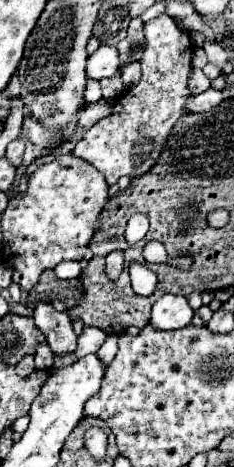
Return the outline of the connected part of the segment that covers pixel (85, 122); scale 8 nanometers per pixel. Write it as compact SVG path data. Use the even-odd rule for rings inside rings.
M100 98L98 102L92 102L92 104L86 104L82 110L80 110L80 116L78 116L78 126L74 130L74 136L70 140L70 144L78 142L80 136L90 128L94 126L98 120L110 116L112 112L112 104L106 100L106 98Z

